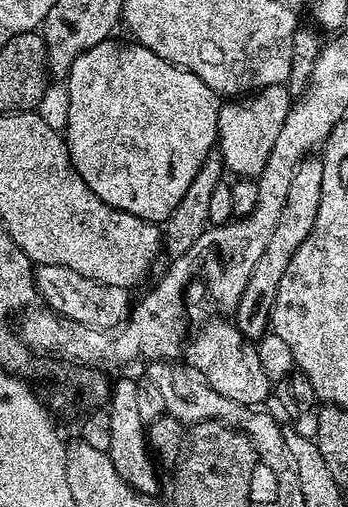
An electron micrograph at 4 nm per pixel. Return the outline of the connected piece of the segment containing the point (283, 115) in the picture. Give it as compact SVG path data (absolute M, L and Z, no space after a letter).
M272 84L257 89L248 98L233 98L222 103L216 147L219 152L221 148L221 156L225 159L226 166L234 172L234 177L260 176L263 166L267 166L271 146L275 146L275 137L279 135L279 130L283 130L283 122L287 122L290 103L289 89L285 84Z

